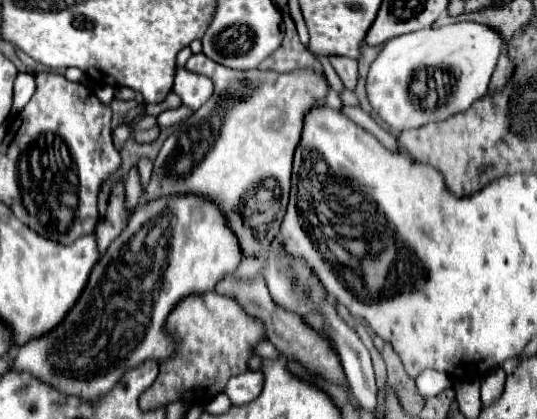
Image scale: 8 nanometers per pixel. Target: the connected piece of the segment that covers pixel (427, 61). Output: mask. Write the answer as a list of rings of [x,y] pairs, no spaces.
[[[472,21],[444,25],[440,29],[426,27],[422,31],[400,35],[396,39],[390,39],[372,63],[366,81],[368,99],[378,115],[398,131],[416,129],[432,121],[446,121],[448,117],[466,111],[476,99],[488,93],[488,83],[502,53],[502,47],[504,39],[496,29]]]

